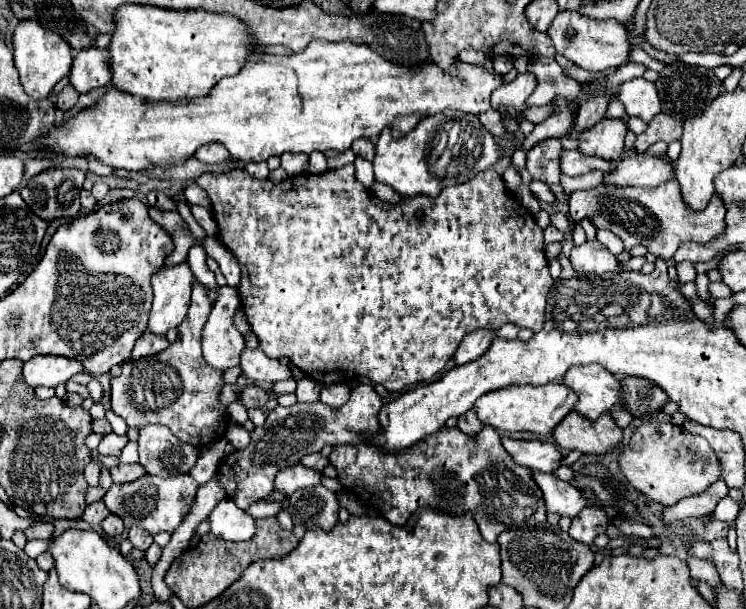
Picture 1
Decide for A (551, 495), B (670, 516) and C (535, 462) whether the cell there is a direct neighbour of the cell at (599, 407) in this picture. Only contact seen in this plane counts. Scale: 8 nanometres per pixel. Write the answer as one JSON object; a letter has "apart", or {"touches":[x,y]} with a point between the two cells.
{"A":"apart","B":"apart","C":"apart"}

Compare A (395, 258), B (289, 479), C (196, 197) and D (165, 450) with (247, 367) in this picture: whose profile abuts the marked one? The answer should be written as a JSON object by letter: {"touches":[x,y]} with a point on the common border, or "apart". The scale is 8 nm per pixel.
{"A":{"touches":[266,354]},"B":"apart","C":"apart","D":"apart"}

